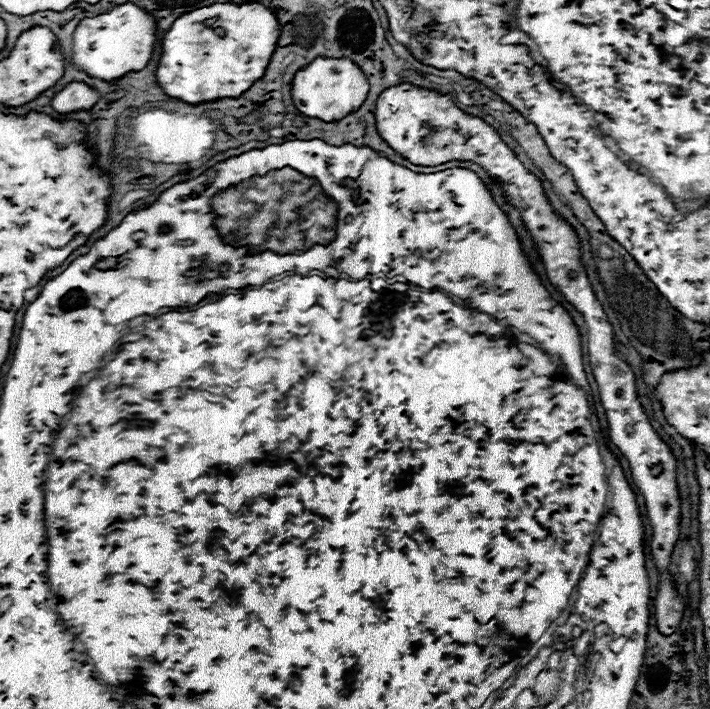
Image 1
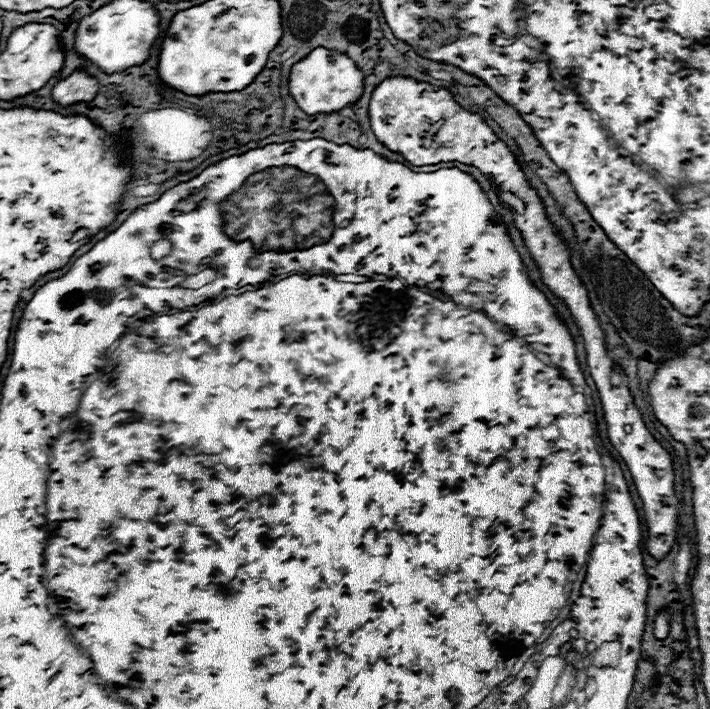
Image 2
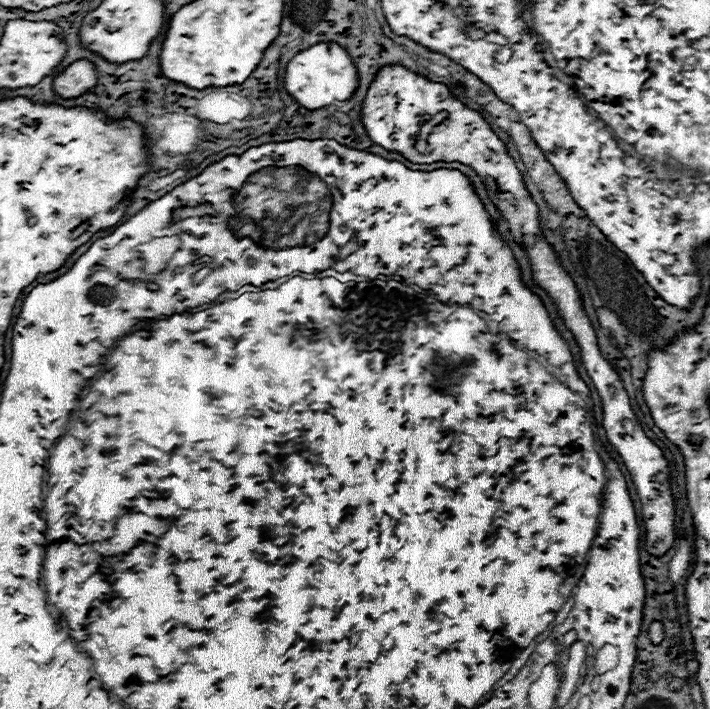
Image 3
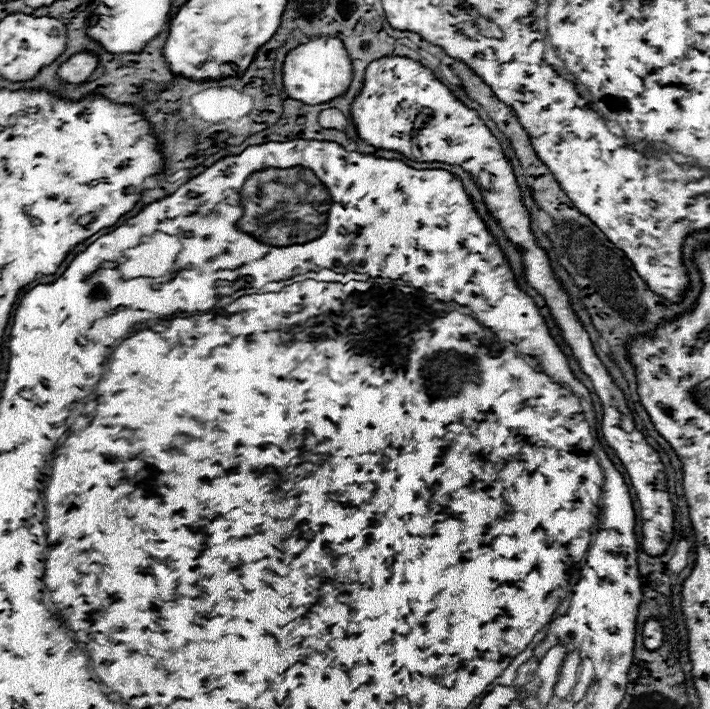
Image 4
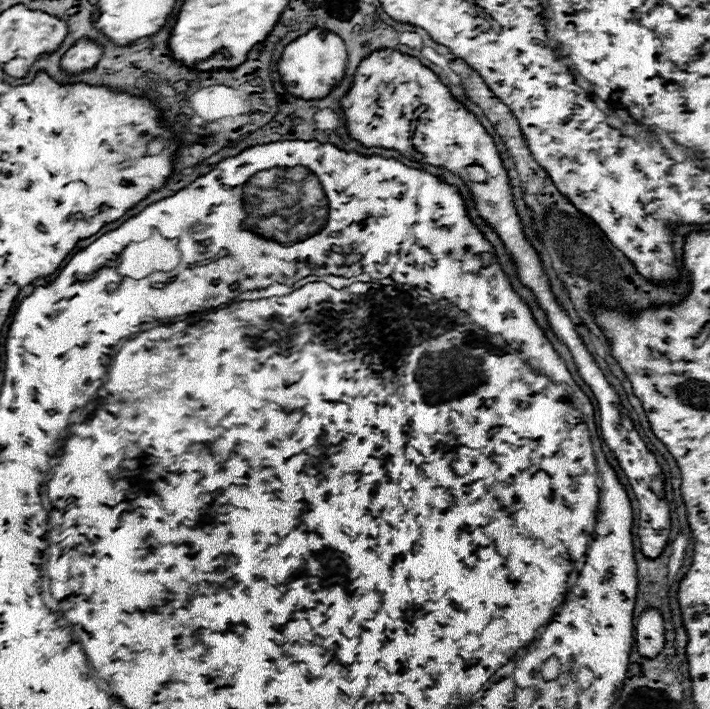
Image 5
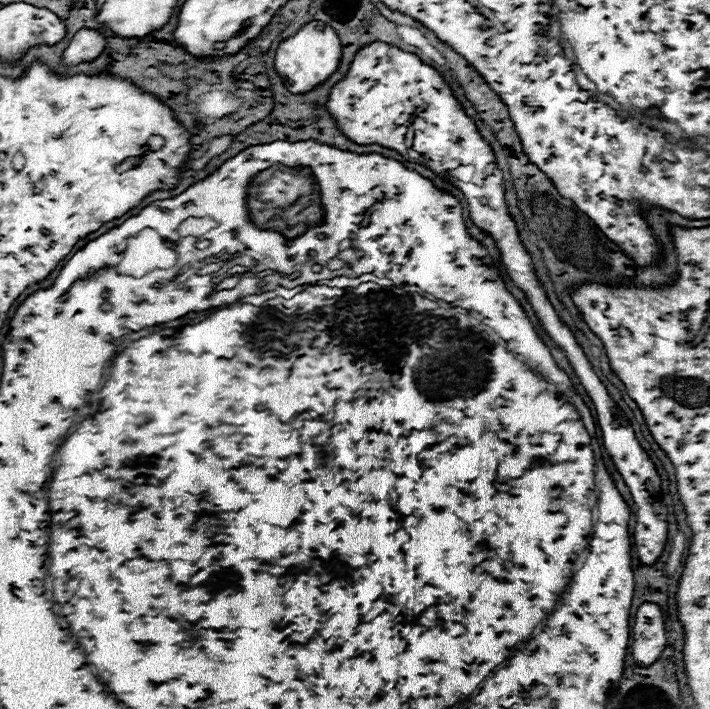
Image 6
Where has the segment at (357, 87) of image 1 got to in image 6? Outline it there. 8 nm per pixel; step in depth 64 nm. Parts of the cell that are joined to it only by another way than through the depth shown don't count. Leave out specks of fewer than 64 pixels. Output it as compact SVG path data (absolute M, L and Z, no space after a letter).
M312 20L304 24L294 36L278 44L278 50L274 56L274 68L280 72L280 76L286 78L288 88L292 92L308 92L320 82L324 82L338 68L340 54L342 54L342 44L336 32L330 26L318 24L316 20Z

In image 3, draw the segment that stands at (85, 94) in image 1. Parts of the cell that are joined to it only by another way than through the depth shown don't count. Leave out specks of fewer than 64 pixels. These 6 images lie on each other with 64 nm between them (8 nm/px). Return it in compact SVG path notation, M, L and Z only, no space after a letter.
M86 58L76 60L74 64L70 64L68 68L64 68L56 78L54 78L54 90L62 96L62 98L74 98L80 96L82 92L90 90L92 86L96 86L96 70L94 64Z

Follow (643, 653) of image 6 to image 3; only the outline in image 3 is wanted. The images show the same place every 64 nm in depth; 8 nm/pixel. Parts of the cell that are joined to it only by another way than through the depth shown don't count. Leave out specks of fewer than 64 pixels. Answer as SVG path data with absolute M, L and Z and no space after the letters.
M653 621L652 624L650 624L650 628L648 628L648 638L650 638L652 644L660 644L660 642L662 642L662 638L664 638L664 626L662 626L662 622Z

